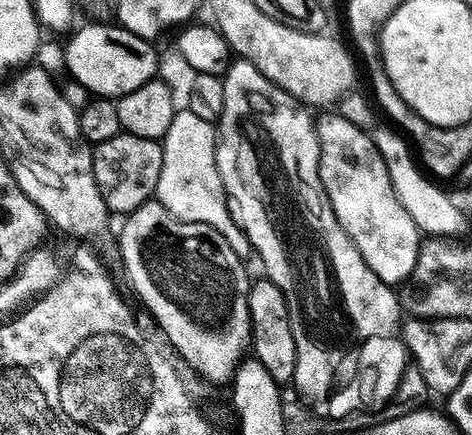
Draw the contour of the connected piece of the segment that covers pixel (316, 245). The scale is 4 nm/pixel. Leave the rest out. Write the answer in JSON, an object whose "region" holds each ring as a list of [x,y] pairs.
{"region":[[[243,58],[230,63],[221,84],[223,109],[217,132],[217,168],[223,181],[225,200],[235,225],[239,225],[248,237],[250,248],[261,254],[264,274],[279,285],[287,301],[297,354],[292,386],[309,408],[313,403],[313,343],[325,345],[327,339],[337,339],[339,345],[349,345],[351,337],[363,339],[381,335],[383,329],[393,329],[395,319],[403,319],[403,308],[398,292],[365,264],[359,249],[351,237],[347,237],[343,225],[339,225],[335,209],[331,209],[331,201],[317,172],[321,154],[317,124],[310,108],[279,89]]]}

